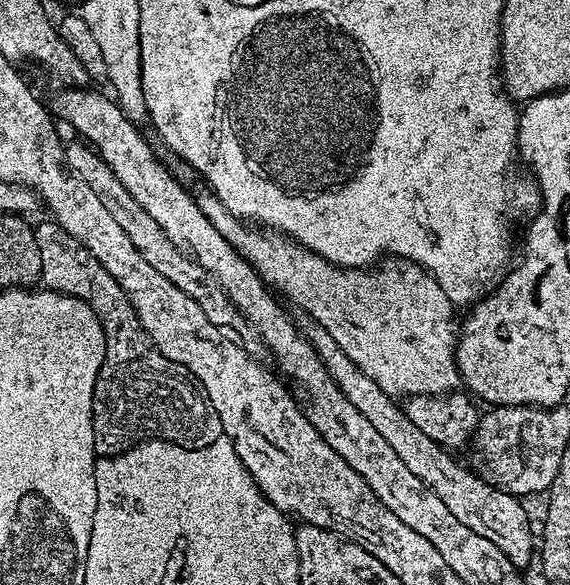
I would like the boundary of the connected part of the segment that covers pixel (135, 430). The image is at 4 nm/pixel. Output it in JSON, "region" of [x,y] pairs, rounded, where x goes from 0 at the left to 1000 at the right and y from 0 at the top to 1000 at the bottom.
{"region":[[[95,378],[60,383],[65,405],[65,426],[72,429],[72,484],[84,497],[100,497],[107,504],[125,504],[132,511],[146,511],[170,535],[184,569],[184,617],[172,634],[163,668],[163,740],[165,771],[172,783],[195,783],[221,776],[228,759],[251,744],[296,744],[296,750],[314,754],[321,761],[368,761],[391,742],[388,716],[381,703],[365,685],[354,662],[321,624],[300,617],[267,590],[265,578],[254,569],[253,559],[240,542],[239,530],[226,515],[223,503],[198,480],[186,463],[184,453],[135,412],[107,385]]]}

